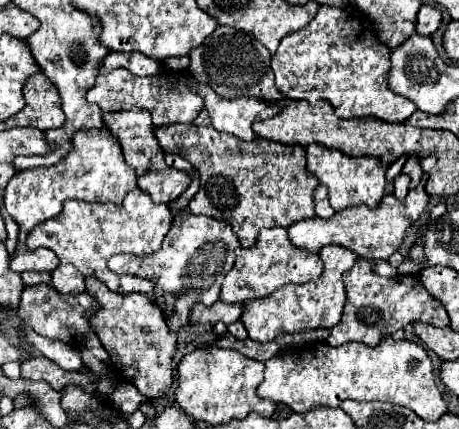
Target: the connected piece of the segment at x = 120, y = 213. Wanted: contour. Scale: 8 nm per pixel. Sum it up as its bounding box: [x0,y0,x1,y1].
[27,188,173,300]

